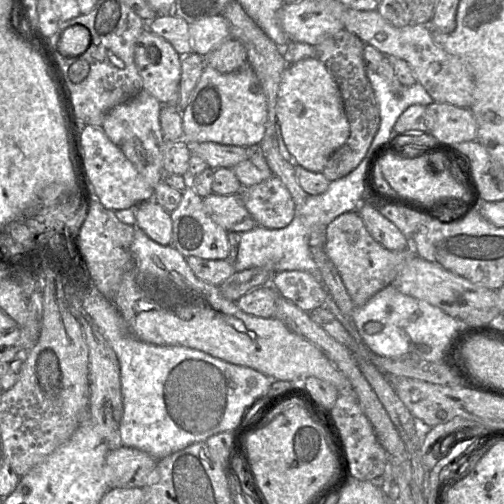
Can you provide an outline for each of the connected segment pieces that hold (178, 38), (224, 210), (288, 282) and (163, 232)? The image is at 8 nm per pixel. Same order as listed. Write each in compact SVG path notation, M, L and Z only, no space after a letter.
M175 14L157 15L146 27L170 42L175 50L186 56L192 52L189 23Z
M212 193L203 198L203 204L207 214L228 232L243 233L257 226L243 203L241 193L226 196Z
M304 271L276 272L270 285L279 295L306 312L311 312L329 302L329 294L323 284Z
M154 199L135 207L135 226L143 230L154 242L172 245L172 220L170 213Z

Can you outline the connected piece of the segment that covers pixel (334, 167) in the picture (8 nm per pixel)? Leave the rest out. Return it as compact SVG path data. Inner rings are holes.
M345 28L327 36L315 46L316 57L326 66L339 87L350 127L347 141L331 155L322 171L330 181L346 176L360 164L380 125L379 105L363 61L364 46L357 35Z

